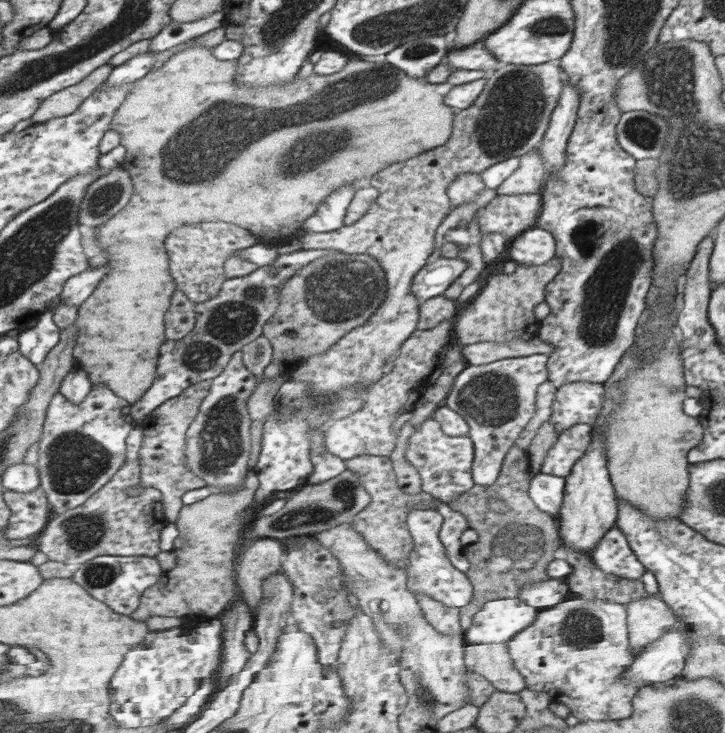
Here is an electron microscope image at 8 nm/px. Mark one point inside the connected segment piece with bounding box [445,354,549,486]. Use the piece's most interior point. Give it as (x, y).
(496, 400)

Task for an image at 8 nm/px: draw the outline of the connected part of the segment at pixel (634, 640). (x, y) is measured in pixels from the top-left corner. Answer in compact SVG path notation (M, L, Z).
M659 596L629 602L625 608L627 608L627 624L629 624L629 644L631 644L631 654L635 658L649 644L657 642L673 626L677 626L685 638L683 640L683 656L687 660L687 656L691 652L691 632L687 626L683 626L675 620L671 608Z

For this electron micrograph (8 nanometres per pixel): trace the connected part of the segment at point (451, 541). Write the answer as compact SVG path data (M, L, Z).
M441 504L437 508L439 514L443 514L443 530L441 530L441 540L443 546L447 550L447 556L451 560L451 564L461 570L467 572L469 570L469 560L463 556L463 546L459 544L459 536L469 528L467 518L461 512L451 510L447 504Z

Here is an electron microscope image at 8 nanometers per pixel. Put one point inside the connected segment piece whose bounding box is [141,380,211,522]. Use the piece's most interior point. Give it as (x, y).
(163, 456)

